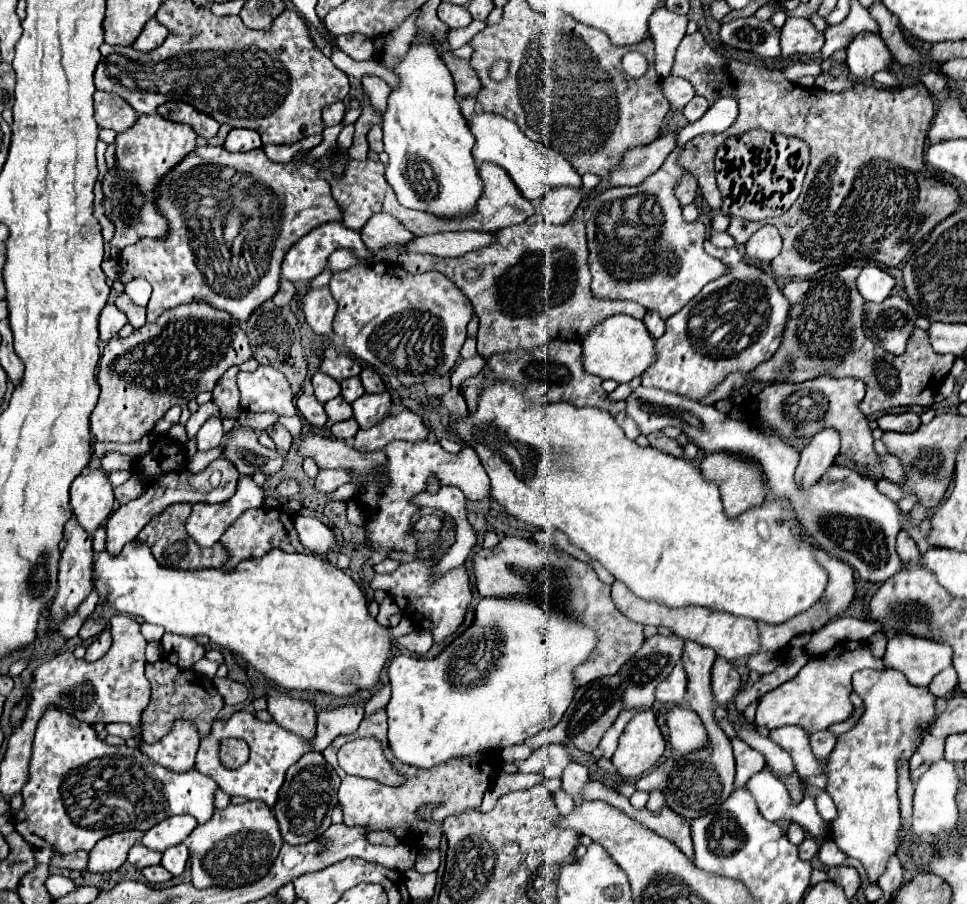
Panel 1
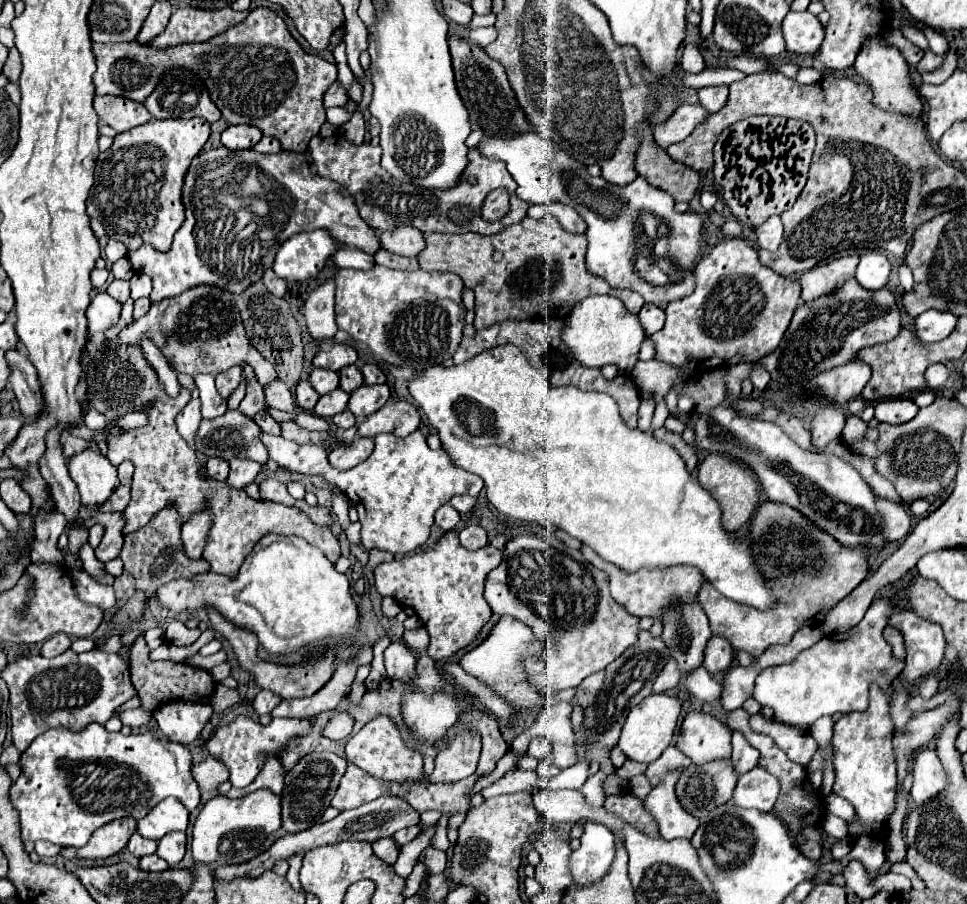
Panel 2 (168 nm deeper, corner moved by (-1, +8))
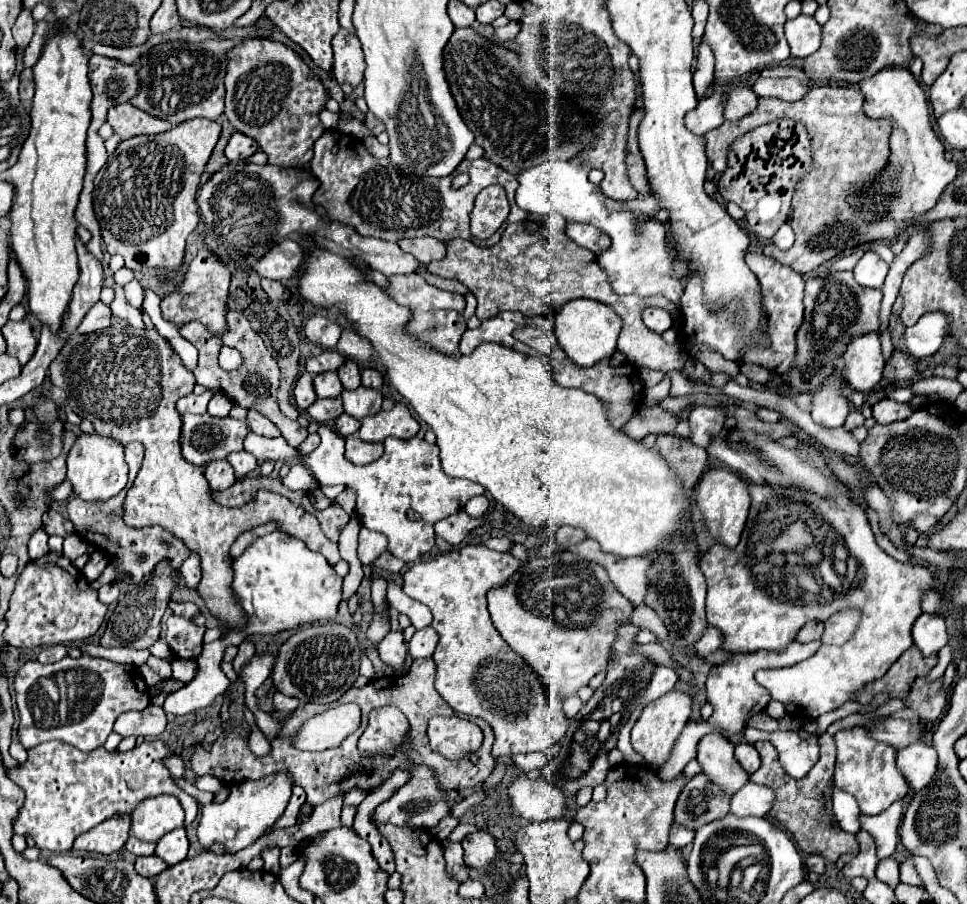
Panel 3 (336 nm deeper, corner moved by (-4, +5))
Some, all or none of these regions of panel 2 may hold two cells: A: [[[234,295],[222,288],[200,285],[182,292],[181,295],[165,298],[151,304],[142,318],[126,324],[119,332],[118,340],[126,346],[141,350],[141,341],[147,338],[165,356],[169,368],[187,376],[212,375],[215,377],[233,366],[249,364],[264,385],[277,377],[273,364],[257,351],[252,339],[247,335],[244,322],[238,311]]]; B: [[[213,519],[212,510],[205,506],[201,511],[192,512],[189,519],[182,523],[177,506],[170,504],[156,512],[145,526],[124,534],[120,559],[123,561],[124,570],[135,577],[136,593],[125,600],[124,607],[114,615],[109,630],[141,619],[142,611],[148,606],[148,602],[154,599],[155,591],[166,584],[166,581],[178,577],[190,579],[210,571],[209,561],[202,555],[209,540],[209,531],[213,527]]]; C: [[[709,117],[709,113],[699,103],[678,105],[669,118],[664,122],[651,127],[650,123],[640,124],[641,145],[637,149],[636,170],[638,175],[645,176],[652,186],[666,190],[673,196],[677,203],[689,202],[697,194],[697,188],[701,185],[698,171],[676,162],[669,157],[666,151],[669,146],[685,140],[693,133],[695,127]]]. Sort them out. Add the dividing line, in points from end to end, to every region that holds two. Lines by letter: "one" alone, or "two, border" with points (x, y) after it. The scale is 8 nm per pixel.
A: one
B: two, border (183, 523), (181, 525), (180, 537), (184, 551), (191, 558), (202, 557)
C: two, border (652, 127), (653, 142), (665, 149)

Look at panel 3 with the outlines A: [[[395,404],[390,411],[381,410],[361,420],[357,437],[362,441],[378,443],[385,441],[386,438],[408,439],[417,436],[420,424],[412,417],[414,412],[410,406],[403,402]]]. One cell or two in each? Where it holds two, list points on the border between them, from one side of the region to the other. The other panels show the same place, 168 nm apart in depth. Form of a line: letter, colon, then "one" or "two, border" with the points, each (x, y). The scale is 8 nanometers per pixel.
A: one

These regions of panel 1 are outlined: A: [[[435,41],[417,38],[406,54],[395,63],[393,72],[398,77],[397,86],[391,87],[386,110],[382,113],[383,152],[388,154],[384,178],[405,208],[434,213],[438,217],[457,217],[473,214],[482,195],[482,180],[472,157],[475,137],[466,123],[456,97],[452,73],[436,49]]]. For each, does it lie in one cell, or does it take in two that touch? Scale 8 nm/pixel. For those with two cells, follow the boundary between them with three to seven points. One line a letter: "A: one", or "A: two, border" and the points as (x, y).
A: one

